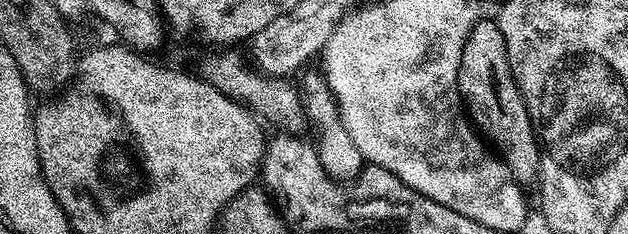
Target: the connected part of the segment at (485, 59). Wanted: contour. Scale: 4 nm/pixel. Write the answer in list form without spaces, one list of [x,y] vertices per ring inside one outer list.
[[[478,18],[471,29],[467,45],[463,45],[457,87],[461,90],[472,126],[479,129],[480,134],[492,144],[514,179],[522,185],[536,184],[541,174],[541,145],[533,130],[521,90],[511,73],[503,33],[492,18]]]

